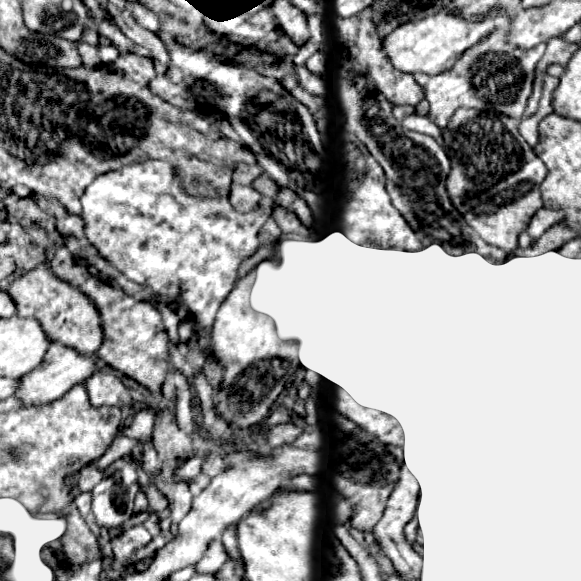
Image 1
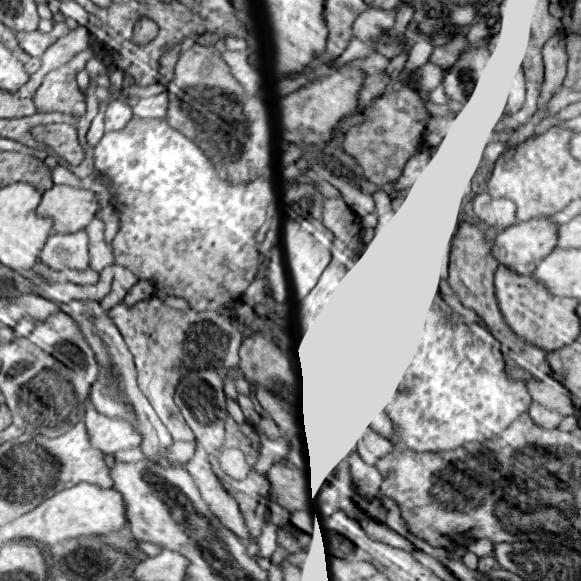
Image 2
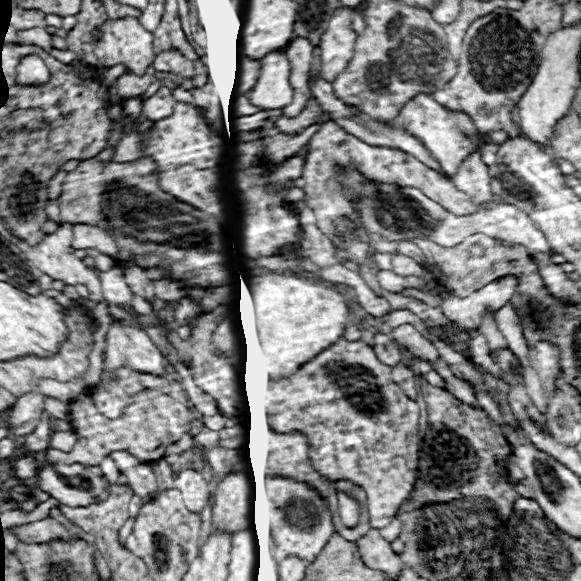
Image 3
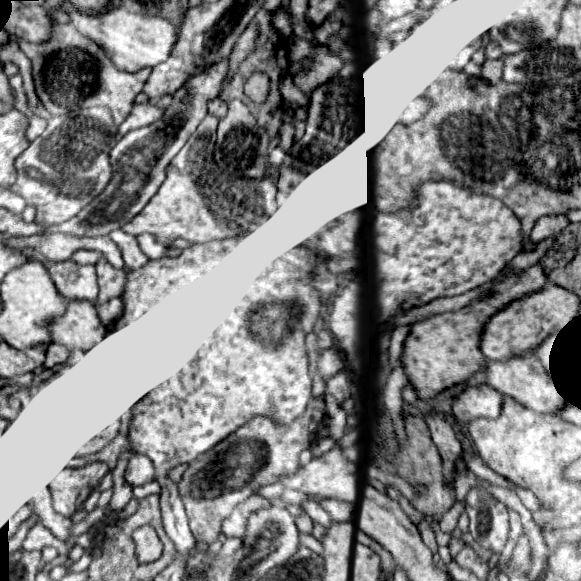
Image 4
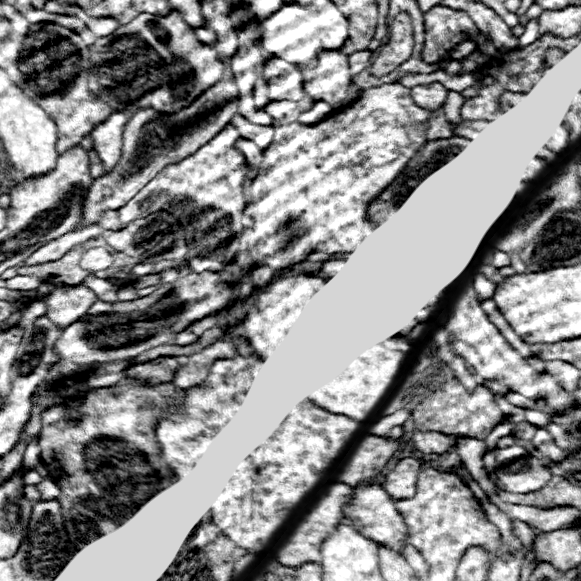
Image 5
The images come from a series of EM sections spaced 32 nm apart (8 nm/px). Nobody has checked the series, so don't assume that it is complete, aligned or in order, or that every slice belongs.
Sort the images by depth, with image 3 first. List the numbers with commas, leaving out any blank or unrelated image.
3, 2, 5, 4, 1

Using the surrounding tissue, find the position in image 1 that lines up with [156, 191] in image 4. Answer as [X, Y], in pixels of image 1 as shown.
[394, 202]

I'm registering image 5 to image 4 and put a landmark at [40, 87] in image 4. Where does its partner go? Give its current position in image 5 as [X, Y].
[57, 31]

